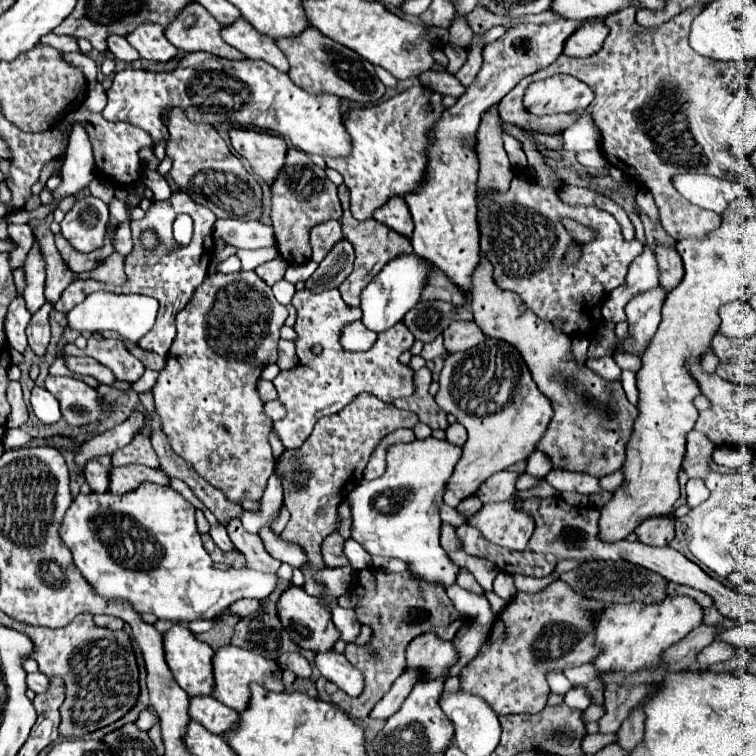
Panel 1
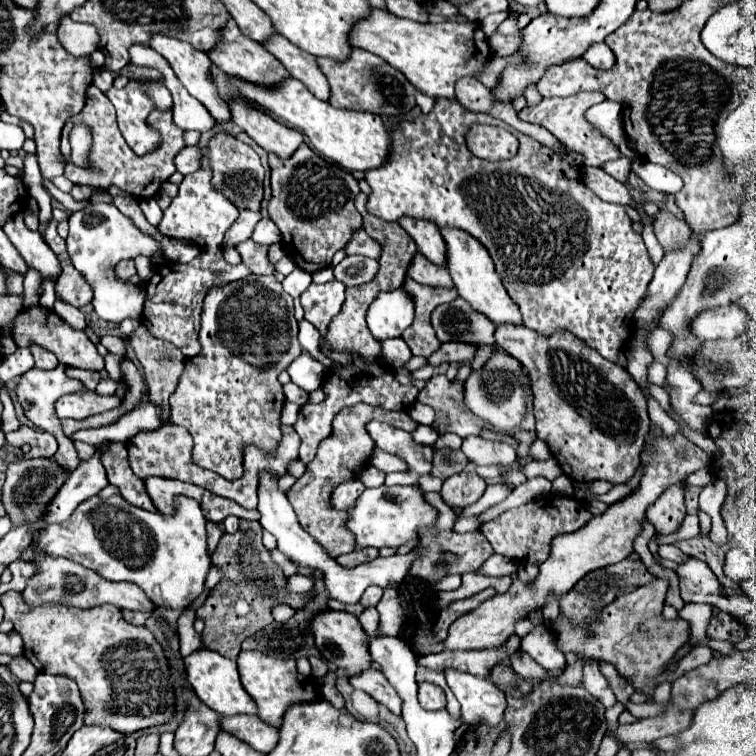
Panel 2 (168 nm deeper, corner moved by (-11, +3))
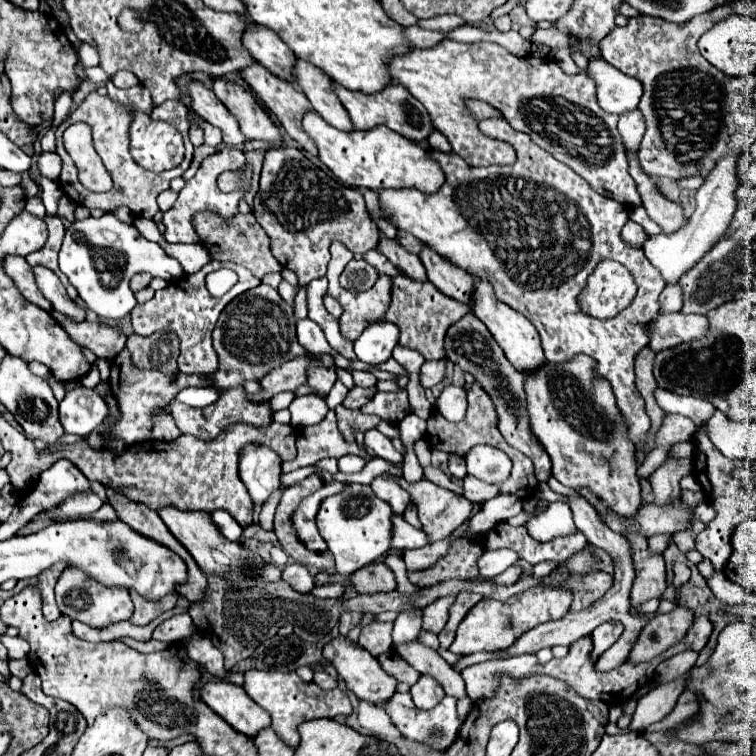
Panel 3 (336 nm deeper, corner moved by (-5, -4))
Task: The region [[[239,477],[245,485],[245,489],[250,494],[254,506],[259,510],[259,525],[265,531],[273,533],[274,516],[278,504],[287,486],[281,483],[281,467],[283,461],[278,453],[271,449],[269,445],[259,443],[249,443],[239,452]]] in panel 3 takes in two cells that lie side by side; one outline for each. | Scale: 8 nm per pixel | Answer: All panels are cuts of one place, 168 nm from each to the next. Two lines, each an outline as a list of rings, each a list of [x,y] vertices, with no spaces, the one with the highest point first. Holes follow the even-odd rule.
[[[249,443],[240,449],[238,463],[240,480],[259,510],[280,487],[283,461],[269,445]]]
[[[281,483],[276,492],[271,493],[268,497],[269,499],[266,500],[265,505],[259,509],[258,524],[267,532],[273,533],[275,512],[286,488],[287,486]]]

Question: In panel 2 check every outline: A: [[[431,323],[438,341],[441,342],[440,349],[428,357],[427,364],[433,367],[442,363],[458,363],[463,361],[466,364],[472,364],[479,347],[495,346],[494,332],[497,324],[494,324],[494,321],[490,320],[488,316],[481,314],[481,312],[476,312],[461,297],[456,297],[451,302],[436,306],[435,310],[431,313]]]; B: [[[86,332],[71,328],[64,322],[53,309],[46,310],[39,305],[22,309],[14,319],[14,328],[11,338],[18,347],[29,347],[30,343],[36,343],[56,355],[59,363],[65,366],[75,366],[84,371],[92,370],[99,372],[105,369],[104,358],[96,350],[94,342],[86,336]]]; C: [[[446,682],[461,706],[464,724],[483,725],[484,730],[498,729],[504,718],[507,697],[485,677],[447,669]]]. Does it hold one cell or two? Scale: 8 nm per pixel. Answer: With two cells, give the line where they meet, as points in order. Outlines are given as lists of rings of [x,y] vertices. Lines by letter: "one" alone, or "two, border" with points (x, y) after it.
A: two, border (441, 343), (450, 340), (468, 341), (478, 347)
B: one
C: one

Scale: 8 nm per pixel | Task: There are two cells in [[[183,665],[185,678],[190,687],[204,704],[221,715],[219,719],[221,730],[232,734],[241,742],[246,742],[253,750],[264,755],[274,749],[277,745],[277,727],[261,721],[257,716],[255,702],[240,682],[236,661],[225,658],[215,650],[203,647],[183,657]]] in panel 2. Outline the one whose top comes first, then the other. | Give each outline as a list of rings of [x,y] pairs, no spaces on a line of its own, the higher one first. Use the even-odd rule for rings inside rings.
[[[200,648],[183,657],[185,678],[200,700],[221,716],[236,714],[257,715],[254,700],[246,693],[240,682],[237,662],[229,660],[215,650]]]
[[[257,715],[221,716],[219,725],[224,732],[232,734],[241,742],[246,742],[253,750],[264,755],[277,745],[277,727],[261,721]]]

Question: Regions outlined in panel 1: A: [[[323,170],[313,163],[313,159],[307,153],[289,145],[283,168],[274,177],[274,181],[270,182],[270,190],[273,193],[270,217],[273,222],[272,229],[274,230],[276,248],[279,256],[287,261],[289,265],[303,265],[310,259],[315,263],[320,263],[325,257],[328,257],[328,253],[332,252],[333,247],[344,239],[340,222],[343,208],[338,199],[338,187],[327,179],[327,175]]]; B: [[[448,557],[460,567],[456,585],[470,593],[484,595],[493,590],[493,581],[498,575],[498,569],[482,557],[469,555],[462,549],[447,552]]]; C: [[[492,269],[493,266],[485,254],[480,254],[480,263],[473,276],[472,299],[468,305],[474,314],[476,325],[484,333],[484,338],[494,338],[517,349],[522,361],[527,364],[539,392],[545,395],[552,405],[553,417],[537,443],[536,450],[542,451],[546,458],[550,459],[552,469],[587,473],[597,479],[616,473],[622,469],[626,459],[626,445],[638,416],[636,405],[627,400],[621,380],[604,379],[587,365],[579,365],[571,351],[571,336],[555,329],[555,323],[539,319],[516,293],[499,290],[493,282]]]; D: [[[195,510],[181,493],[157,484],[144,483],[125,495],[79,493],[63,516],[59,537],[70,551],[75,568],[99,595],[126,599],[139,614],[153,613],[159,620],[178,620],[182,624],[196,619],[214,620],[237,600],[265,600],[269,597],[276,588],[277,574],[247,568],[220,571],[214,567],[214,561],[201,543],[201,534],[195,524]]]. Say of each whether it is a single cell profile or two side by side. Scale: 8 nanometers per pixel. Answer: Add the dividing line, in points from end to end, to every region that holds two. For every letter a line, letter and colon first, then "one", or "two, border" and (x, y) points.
A: two, border (339, 221), (327, 220), (311, 229), (309, 242), (312, 258)
B: two, border (460, 569), (465, 567), (485, 591)
C: one
D: one

